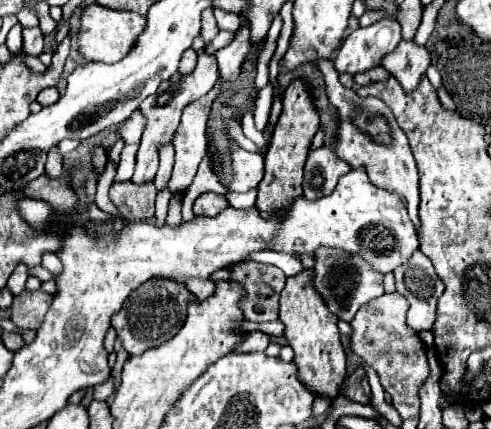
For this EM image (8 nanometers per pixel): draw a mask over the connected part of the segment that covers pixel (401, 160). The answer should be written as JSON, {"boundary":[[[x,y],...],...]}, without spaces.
{"boundary":[[[318,62],[318,70],[324,74],[326,80],[326,94],[330,104],[340,112],[340,128],[338,128],[338,146],[336,154],[346,160],[352,168],[364,166],[368,170],[370,180],[376,186],[396,190],[408,202],[408,214],[414,226],[420,226],[418,220],[418,170],[408,146],[408,138],[402,128],[396,124],[392,110],[378,98],[360,98],[354,90],[348,90],[340,84],[338,72],[334,70],[334,62]]]}

